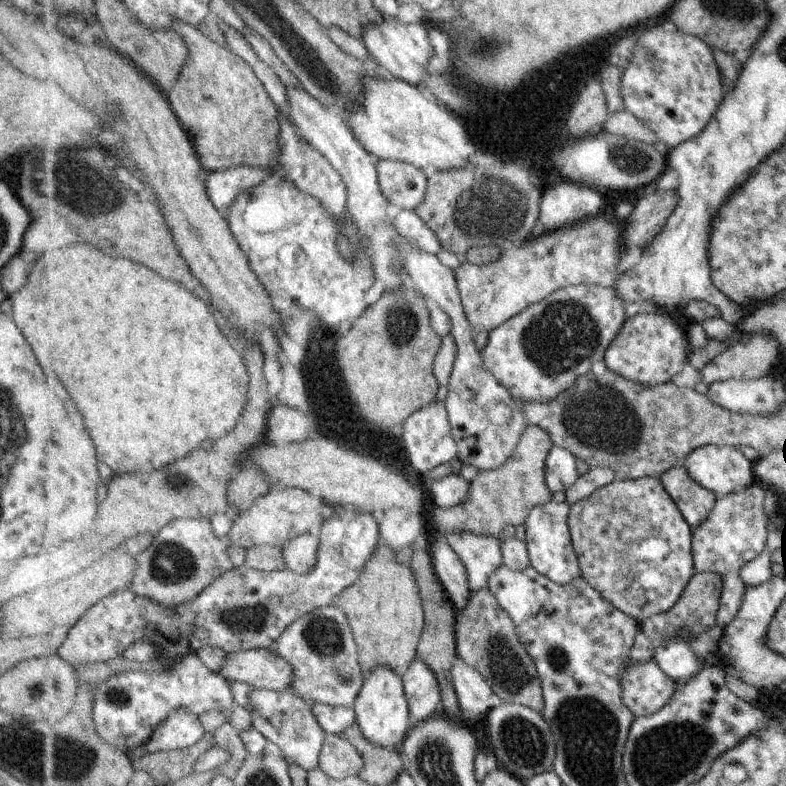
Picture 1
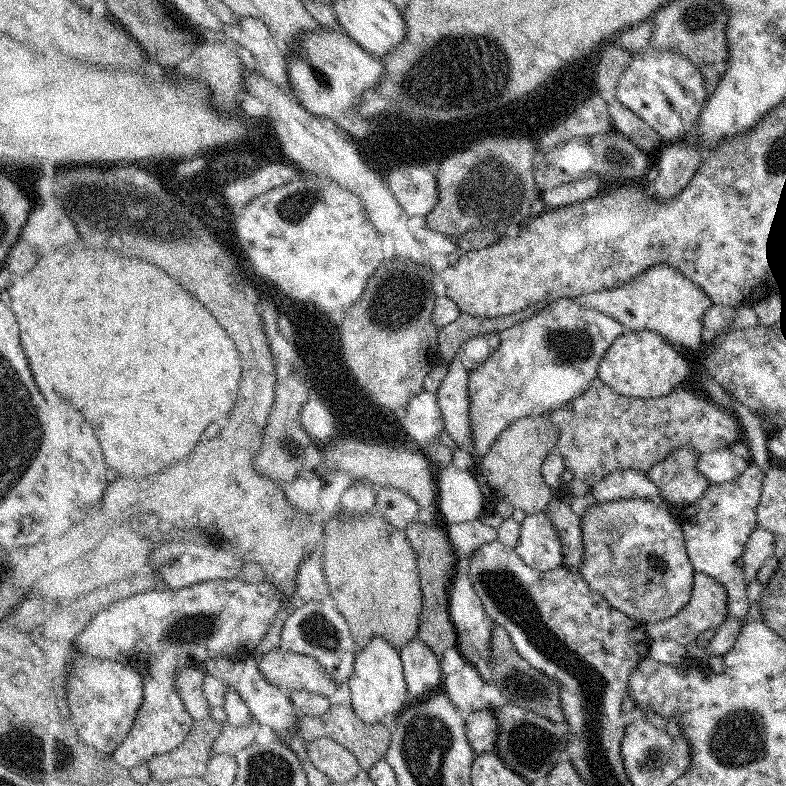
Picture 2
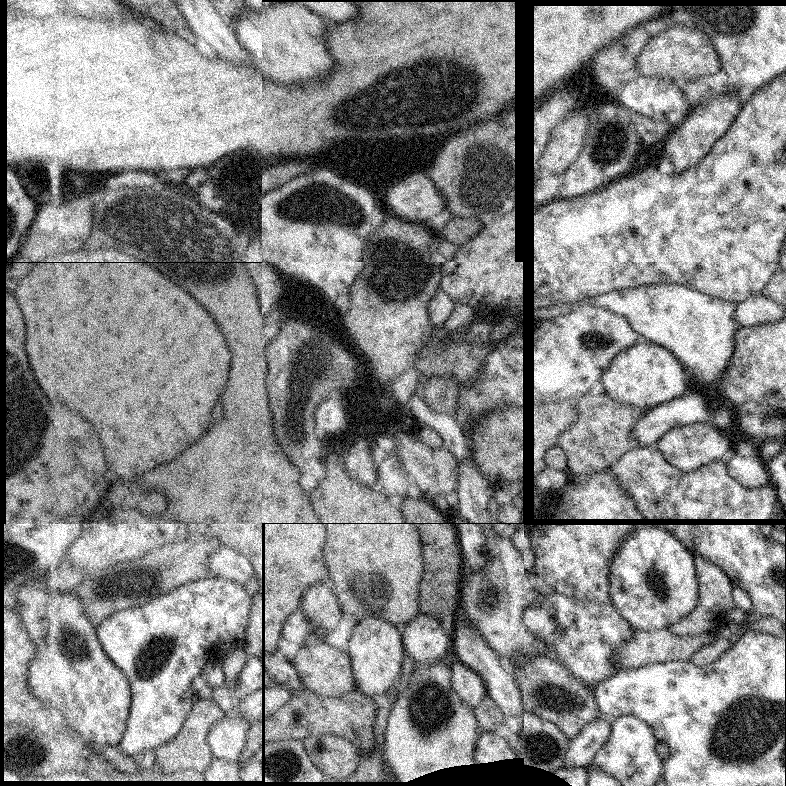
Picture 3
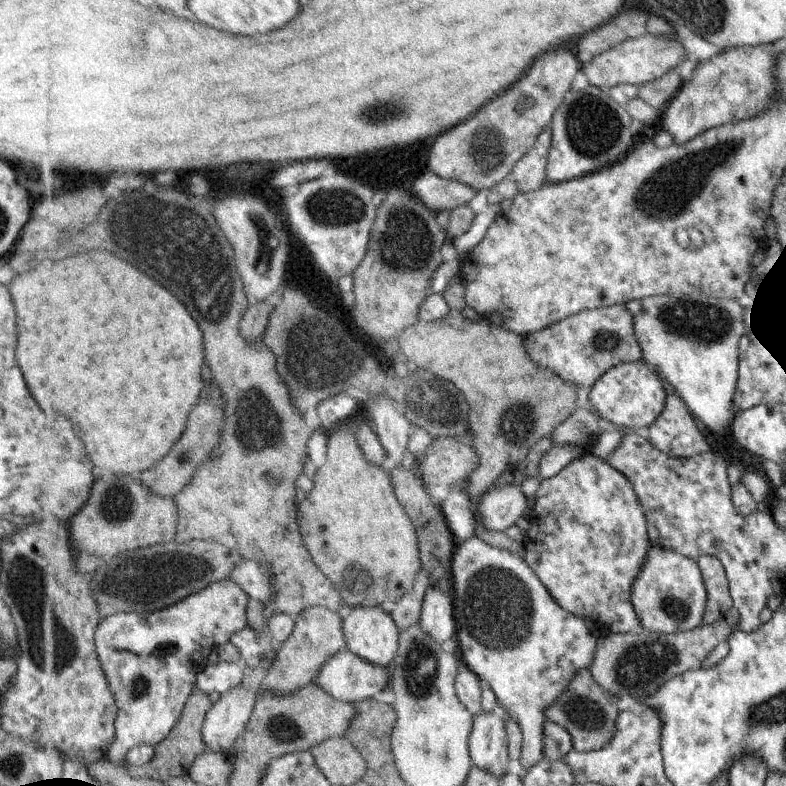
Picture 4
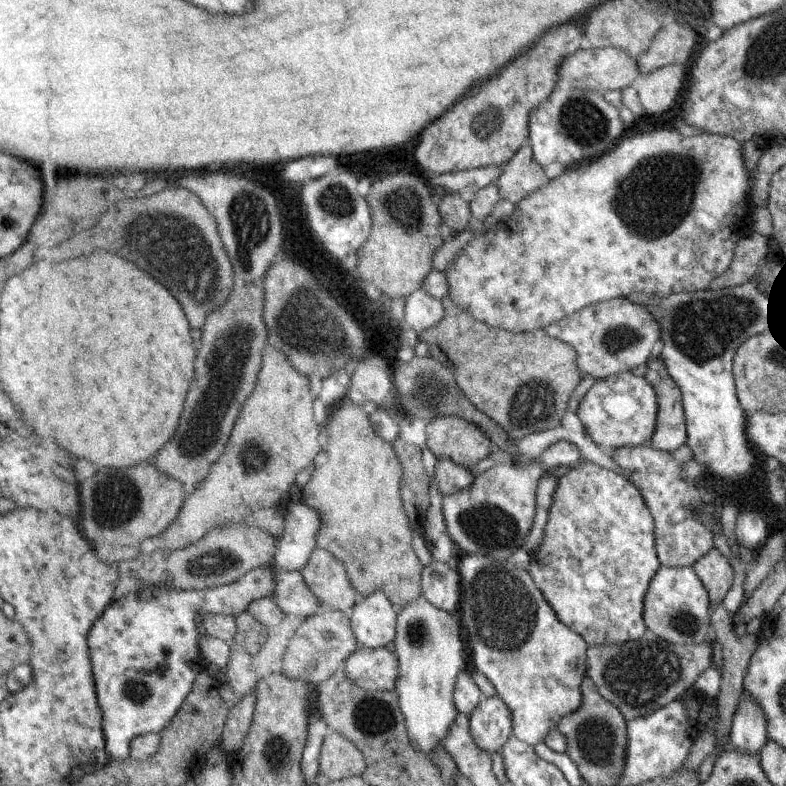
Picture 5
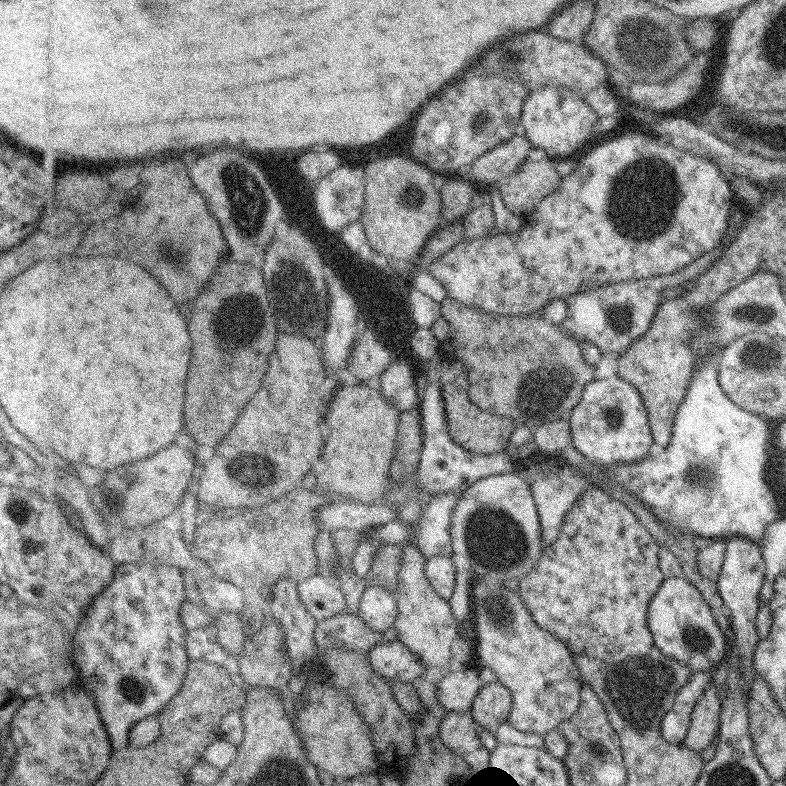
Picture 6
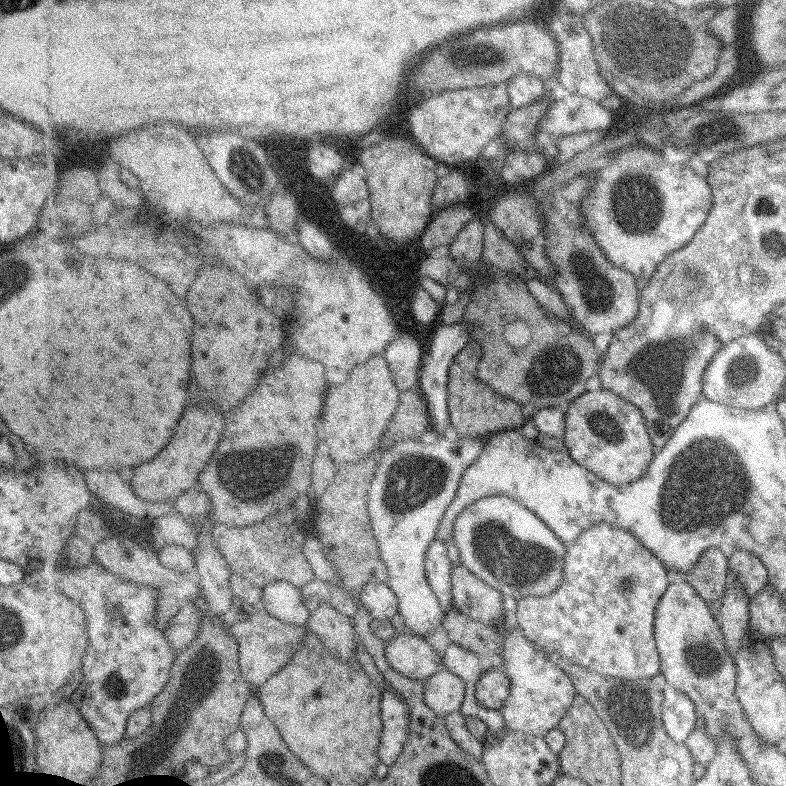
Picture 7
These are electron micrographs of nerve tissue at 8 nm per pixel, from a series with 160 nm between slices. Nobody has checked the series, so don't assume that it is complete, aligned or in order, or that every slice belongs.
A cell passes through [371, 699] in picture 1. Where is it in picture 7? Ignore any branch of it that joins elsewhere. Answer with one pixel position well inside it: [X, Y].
[380, 600]

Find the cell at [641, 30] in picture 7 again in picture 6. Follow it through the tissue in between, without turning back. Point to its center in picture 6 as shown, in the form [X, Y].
[631, 35]

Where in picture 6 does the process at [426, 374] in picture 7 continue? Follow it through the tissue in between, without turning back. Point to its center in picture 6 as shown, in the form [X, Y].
[444, 467]

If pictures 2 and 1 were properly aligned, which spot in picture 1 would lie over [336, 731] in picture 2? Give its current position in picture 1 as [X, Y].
[336, 731]

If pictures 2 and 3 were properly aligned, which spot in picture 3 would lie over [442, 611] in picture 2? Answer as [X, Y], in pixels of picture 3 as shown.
[445, 606]

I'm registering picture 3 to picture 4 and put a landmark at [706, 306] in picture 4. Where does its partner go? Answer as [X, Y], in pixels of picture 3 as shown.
[715, 300]

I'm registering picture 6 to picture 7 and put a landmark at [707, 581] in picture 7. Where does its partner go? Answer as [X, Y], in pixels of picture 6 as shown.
[707, 581]

